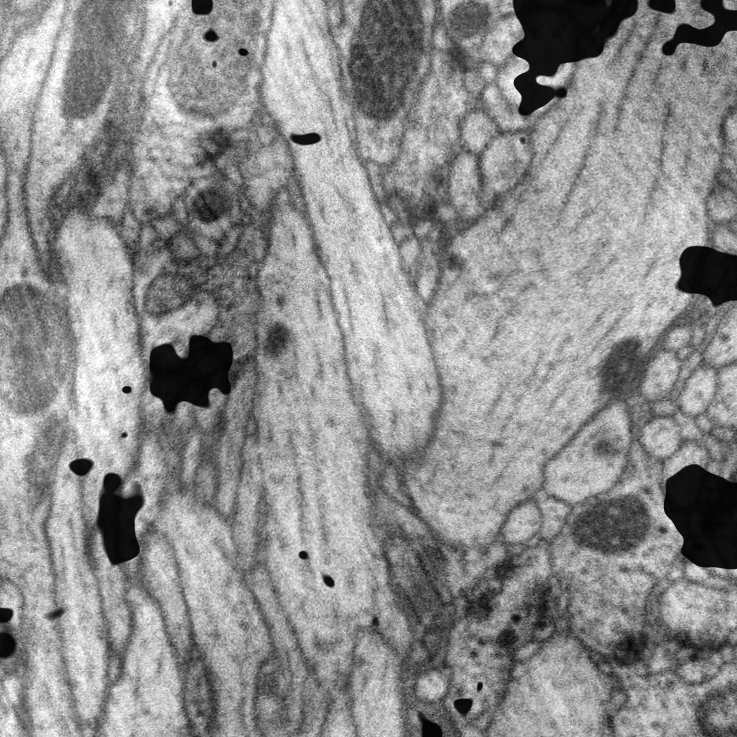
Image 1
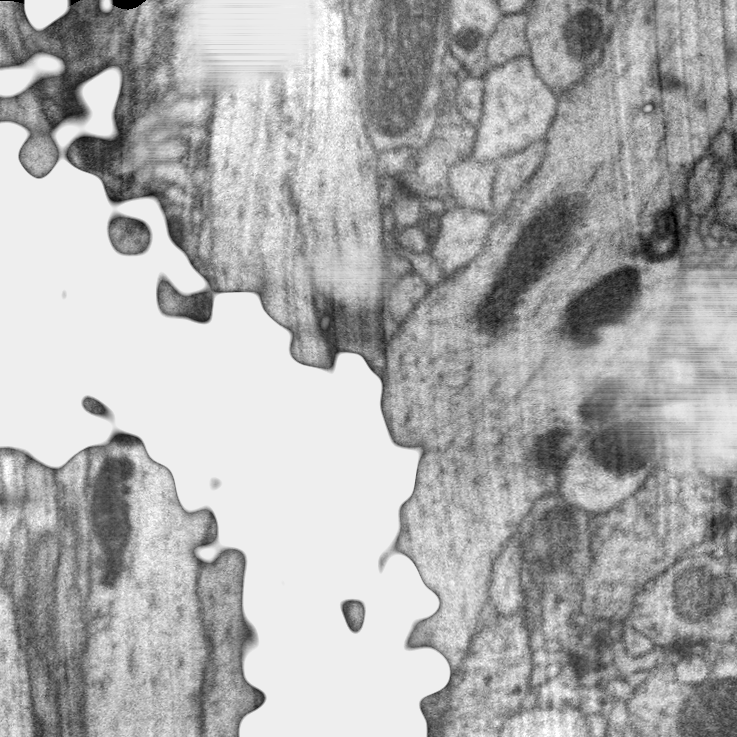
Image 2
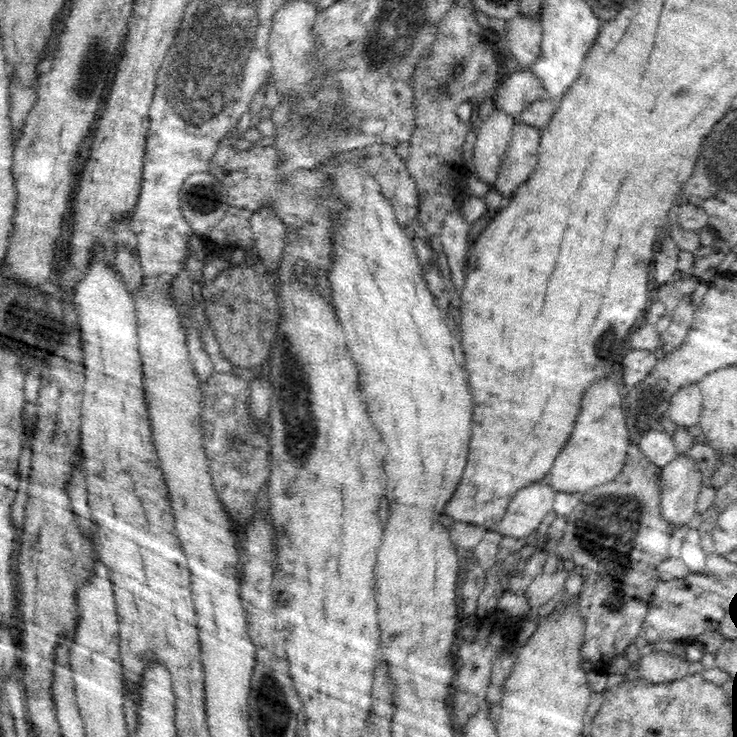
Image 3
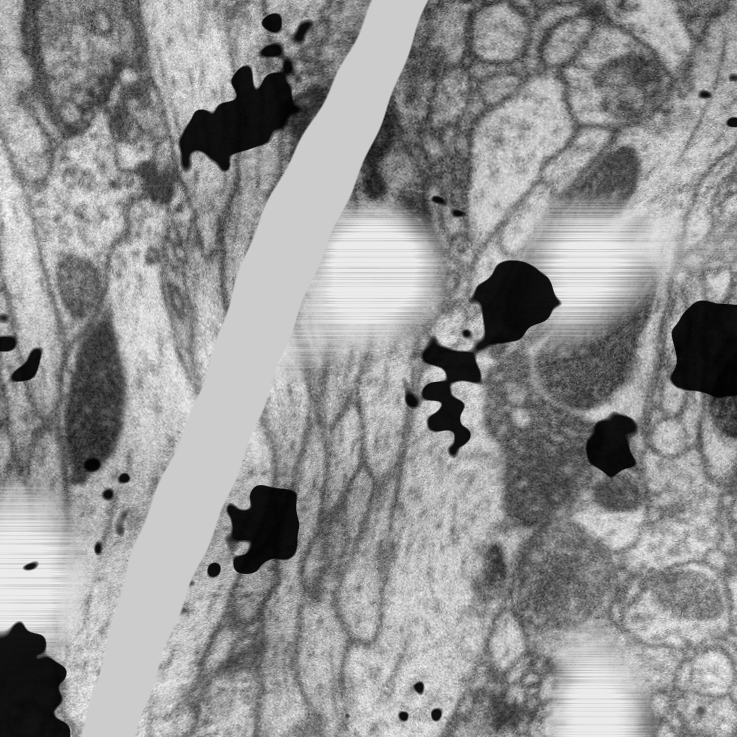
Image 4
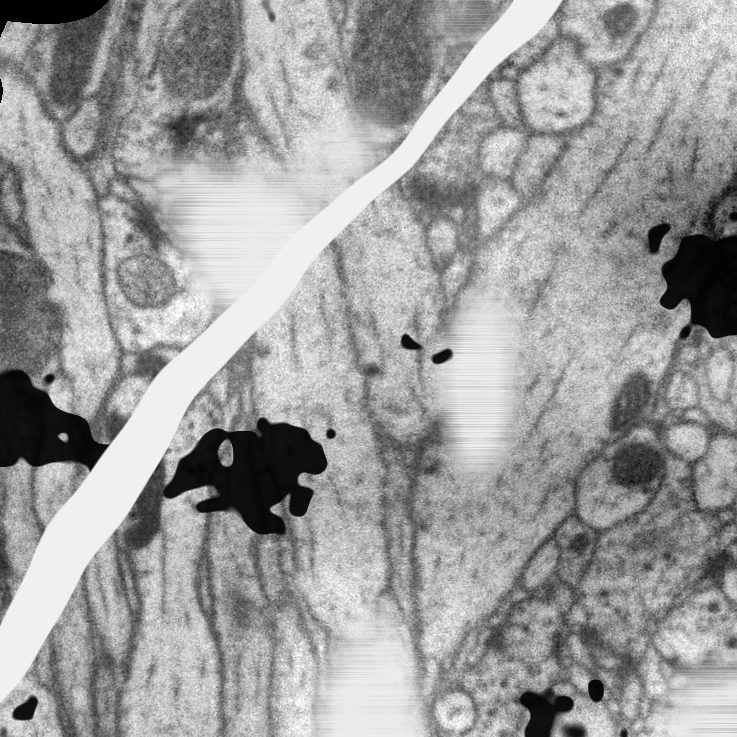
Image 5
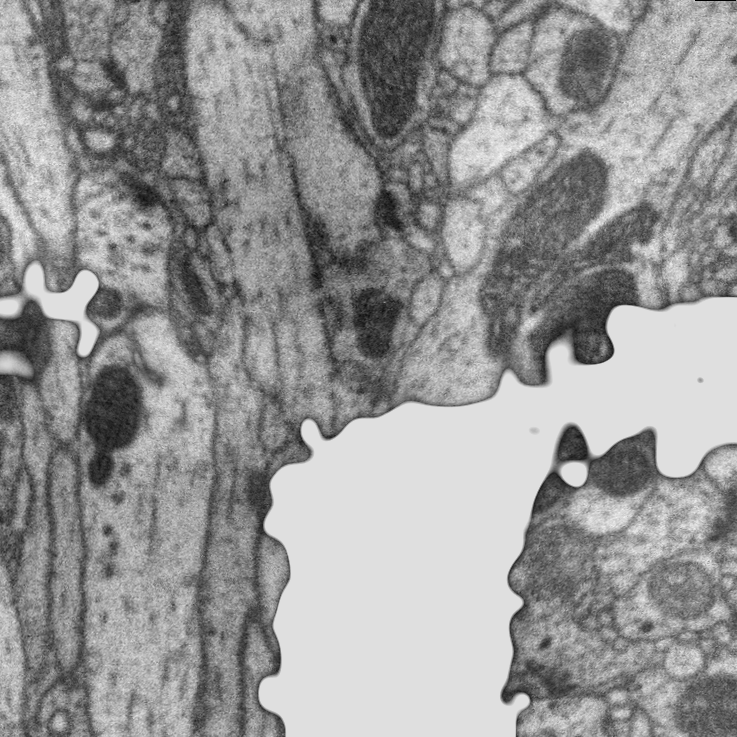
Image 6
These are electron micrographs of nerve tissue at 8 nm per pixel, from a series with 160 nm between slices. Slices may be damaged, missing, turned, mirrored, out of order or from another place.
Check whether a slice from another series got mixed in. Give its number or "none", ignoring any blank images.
none

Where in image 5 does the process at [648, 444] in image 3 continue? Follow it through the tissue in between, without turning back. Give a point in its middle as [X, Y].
[688, 440]

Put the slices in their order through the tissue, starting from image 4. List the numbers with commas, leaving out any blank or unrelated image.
4, 6, 2, 5, 1, 3

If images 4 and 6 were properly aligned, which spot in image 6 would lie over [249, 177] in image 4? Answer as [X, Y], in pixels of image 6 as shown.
[306, 203]

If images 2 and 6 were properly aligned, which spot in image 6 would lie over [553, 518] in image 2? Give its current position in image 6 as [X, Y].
[552, 537]

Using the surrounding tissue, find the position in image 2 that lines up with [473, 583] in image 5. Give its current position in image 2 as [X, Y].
[448, 569]

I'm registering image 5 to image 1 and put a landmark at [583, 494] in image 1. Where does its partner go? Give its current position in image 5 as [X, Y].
[610, 508]

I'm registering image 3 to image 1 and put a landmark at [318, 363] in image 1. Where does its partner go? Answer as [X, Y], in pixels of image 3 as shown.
[331, 400]

